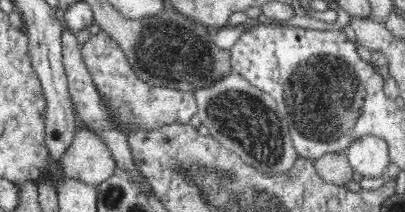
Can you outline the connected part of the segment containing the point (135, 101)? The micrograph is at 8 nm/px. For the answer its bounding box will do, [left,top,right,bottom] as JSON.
[82,30,198,127]

